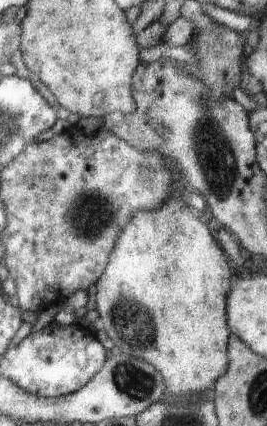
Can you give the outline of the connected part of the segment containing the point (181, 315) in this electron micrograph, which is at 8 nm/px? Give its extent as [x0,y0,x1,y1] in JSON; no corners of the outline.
[95,191,232,395]

